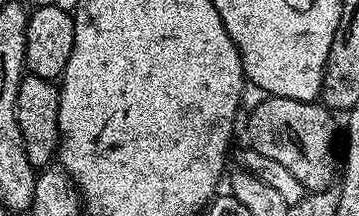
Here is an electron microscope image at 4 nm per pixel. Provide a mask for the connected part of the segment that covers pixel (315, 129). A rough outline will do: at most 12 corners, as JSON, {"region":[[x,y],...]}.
{"region":[[269,96],[247,117],[250,151],[307,192],[336,183],[336,117]]}

